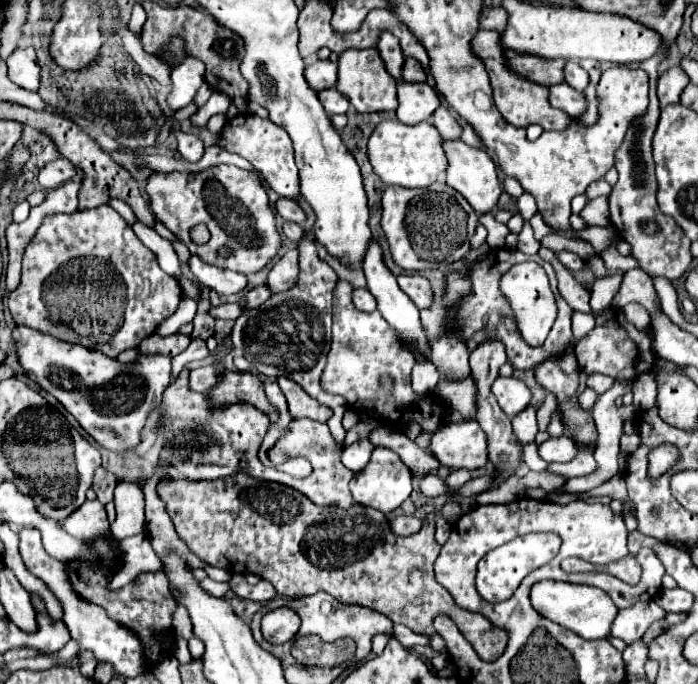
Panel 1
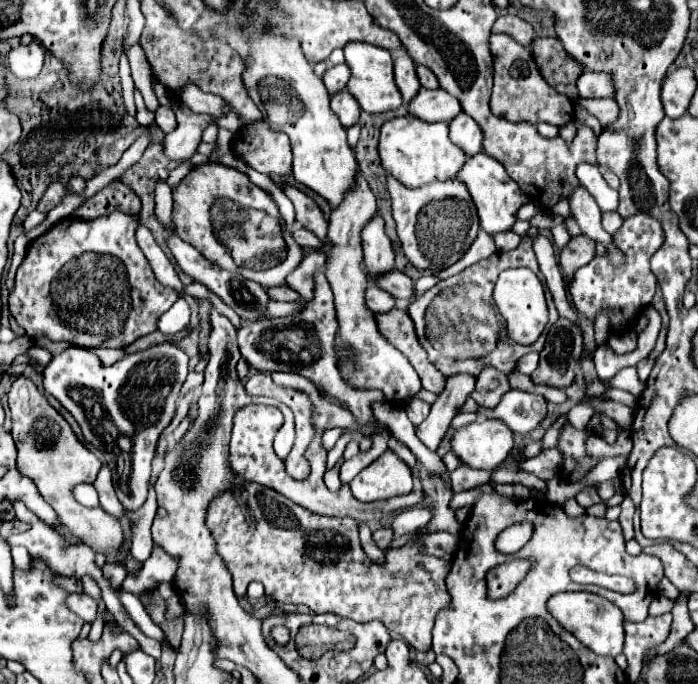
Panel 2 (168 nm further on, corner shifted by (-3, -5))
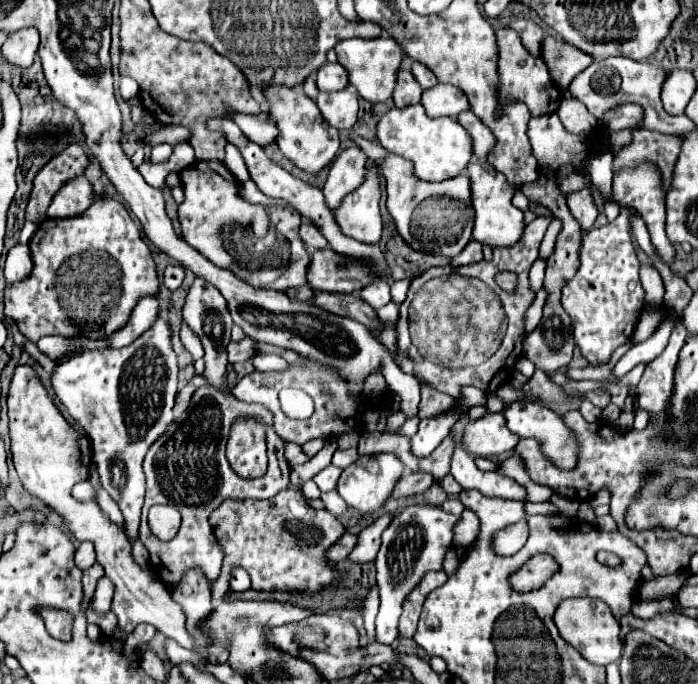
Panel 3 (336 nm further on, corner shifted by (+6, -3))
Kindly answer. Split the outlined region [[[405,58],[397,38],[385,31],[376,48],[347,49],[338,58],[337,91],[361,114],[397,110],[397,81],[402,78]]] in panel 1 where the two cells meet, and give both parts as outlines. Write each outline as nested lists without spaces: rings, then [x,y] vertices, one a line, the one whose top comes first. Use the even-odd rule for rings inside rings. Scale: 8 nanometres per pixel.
[[[385,31],[381,34],[380,42],[376,47],[383,59],[387,72],[395,79],[402,78],[402,69],[405,58],[397,38]]]
[[[377,48],[347,49],[338,58],[337,91],[361,114],[397,110],[397,81],[387,72]]]

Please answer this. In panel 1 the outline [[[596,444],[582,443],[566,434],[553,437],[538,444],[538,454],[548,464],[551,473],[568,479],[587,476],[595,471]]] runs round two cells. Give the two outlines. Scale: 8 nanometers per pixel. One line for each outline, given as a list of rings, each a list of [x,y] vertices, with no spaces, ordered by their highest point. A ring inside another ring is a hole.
[[[566,434],[538,444],[538,454],[547,464],[567,463],[576,457],[578,449]]]
[[[572,438],[578,453],[572,461],[567,463],[548,464],[551,473],[562,475],[568,479],[587,476],[595,471],[597,465],[594,459],[594,449],[596,444],[582,443],[579,439]]]

